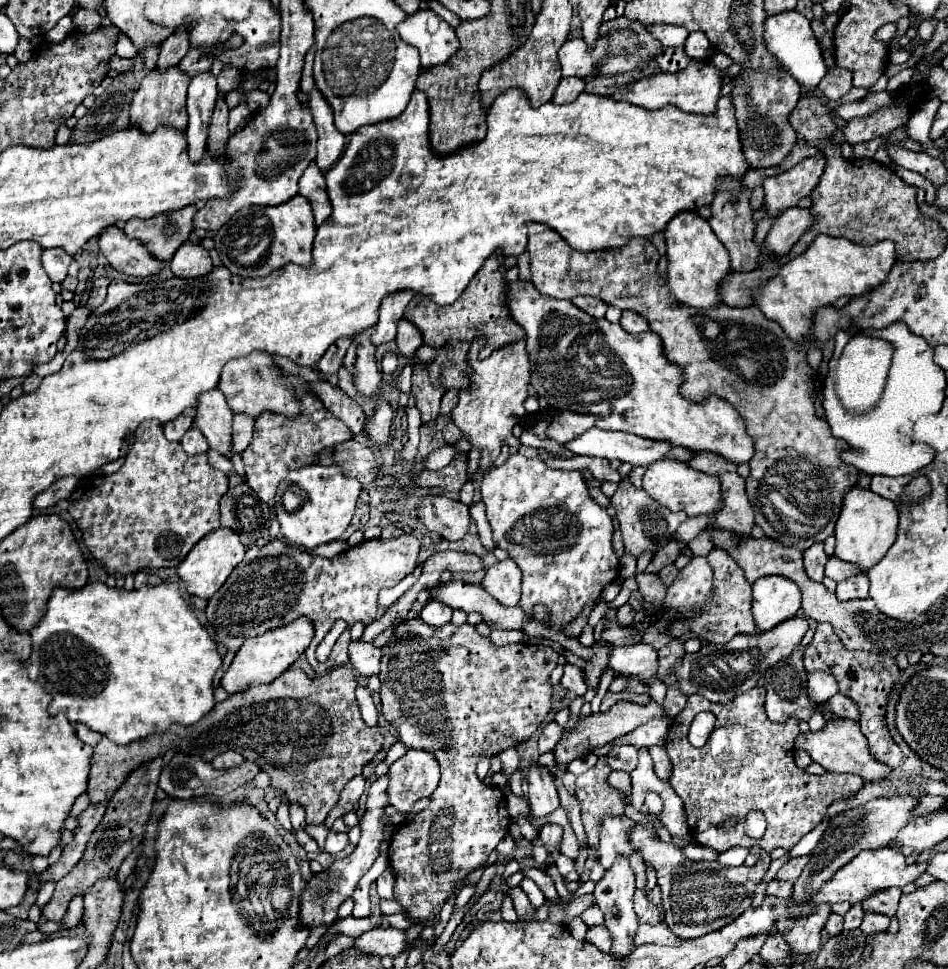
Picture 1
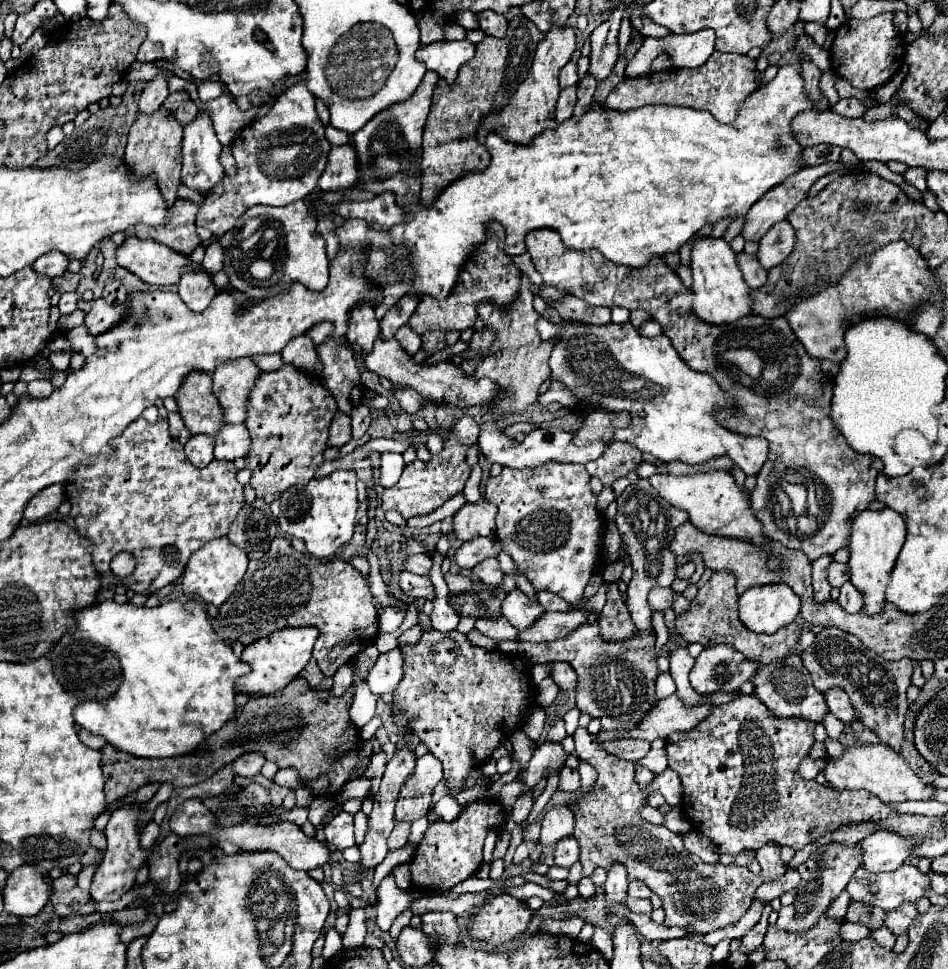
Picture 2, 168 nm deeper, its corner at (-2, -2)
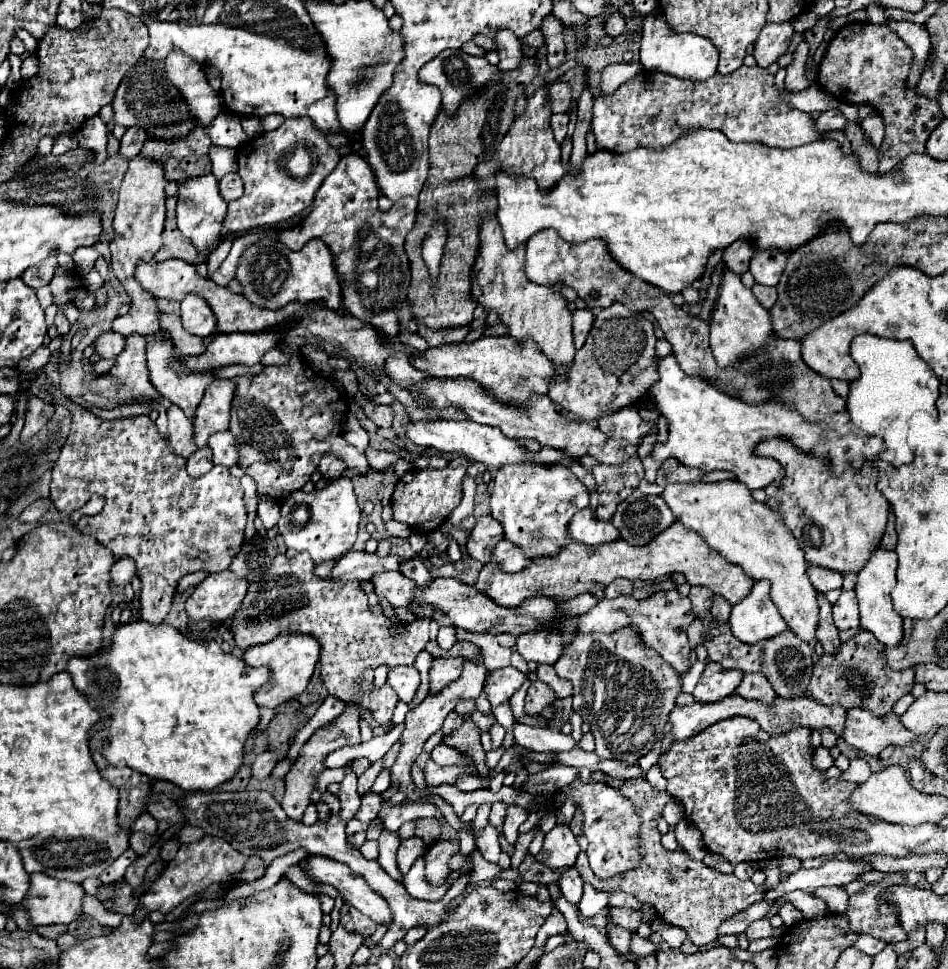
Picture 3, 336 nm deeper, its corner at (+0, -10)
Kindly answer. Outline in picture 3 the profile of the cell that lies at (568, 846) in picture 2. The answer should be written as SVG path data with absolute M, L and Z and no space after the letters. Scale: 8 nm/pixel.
M569 866L569 868L565 868L565 870L561 872L559 888L561 888L563 896L565 896L569 902L579 904L581 894L583 894L583 890L581 890L581 888L583 888L583 880L581 880L579 872L577 872L573 866Z

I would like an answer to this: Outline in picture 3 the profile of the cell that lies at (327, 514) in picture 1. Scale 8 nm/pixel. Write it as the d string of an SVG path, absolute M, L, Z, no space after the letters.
M341 476L337 480L331 480L321 490L313 490L309 494L299 490L287 496L281 506L281 518L277 522L277 528L287 548L293 548L295 552L307 550L313 562L321 564L327 560L337 560L353 548L359 530L359 514L361 510L353 492L353 484L349 478Z

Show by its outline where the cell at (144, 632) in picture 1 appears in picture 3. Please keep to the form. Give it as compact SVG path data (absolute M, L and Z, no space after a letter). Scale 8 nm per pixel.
M137 620L137 622L127 622L127 624L117 624L113 628L111 634L111 642L107 648L101 648L89 656L73 656L67 664L67 672L73 680L73 686L87 698L87 702L103 712L107 716L109 722L109 730L107 730L107 738L105 744L101 748L103 756L113 764L113 766L129 766L153 780L167 780L177 784L183 790L213 790L219 784L227 782L229 778L235 776L235 772L241 768L241 756L243 756L243 746L247 736L251 734L251 730L255 730L255 726L259 724L259 706L253 700L253 692L255 688L263 686L269 680L269 670L267 668L253 668L247 666L243 660L237 660L231 654L223 654L221 646L213 640L213 638L203 638L203 640L195 640L185 636L183 632L179 632L175 626L163 622L163 624L149 624L145 620Z

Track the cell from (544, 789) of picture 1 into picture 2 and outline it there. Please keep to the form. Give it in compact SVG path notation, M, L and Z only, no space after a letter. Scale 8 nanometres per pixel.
M555 806L553 810L547 810L541 822L539 844L547 848L555 848L557 840L569 838L573 834L573 824L575 824L575 816L567 806Z

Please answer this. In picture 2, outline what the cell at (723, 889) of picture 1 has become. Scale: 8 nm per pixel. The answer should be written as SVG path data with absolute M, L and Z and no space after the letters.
M577 728L577 732L573 734L575 740L575 750L577 756L581 760L587 760L589 764L595 766L599 778L597 778L597 790L591 794L585 794L575 812L575 840L579 842L581 848L581 866L583 866L583 876L591 876L595 868L605 868L609 870L613 864L625 864L627 868L627 876L629 882L631 880L641 880L645 882L663 902L663 910L665 910L665 924L667 926L679 926L687 932L699 932L699 934L707 934L719 928L725 928L729 924L735 924L751 906L755 890L769 882L769 880L777 880L777 876L783 876L787 866L783 864L781 856L779 856L779 846L777 844L765 844L761 850L755 852L757 862L761 864L761 874L753 874L749 872L747 866L725 866L725 864L705 864L701 858L693 856L691 852L687 852L683 838L679 834L669 832L665 826L655 826L649 824L647 820L641 818L641 808L647 804L647 796L649 792L659 792L665 798L666 803L671 806L680 805L683 801L683 788L679 782L677 772L673 772L671 768L667 768L663 774L655 776L655 780L647 786L639 786L637 782L633 782L633 762L621 760L617 756L607 754L605 750L601 750L595 742L595 736L591 736L585 728Z

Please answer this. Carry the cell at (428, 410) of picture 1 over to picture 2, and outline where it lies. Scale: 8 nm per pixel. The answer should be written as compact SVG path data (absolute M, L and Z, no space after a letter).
M405 388L405 390L393 390L395 398L399 400L401 408L407 412L407 414L417 414L419 408L421 408L421 396L417 392L413 392L411 388Z

